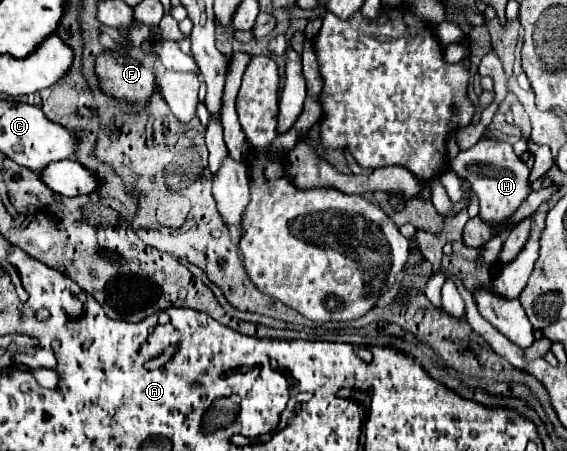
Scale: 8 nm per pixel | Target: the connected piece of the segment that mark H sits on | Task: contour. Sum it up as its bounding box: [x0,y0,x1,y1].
[450,141,530,223]

